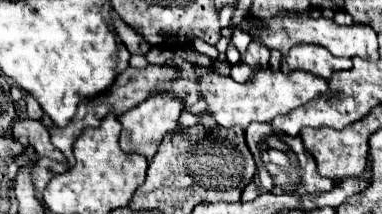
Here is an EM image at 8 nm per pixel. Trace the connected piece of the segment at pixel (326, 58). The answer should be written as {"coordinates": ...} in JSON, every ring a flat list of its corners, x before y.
{"coordinates":[[294,45,288,55,282,55,280,65,284,73,300,69,322,79,328,79,336,71,352,69,350,59,338,59,332,53,326,53,326,49,322,49,320,45]]}

